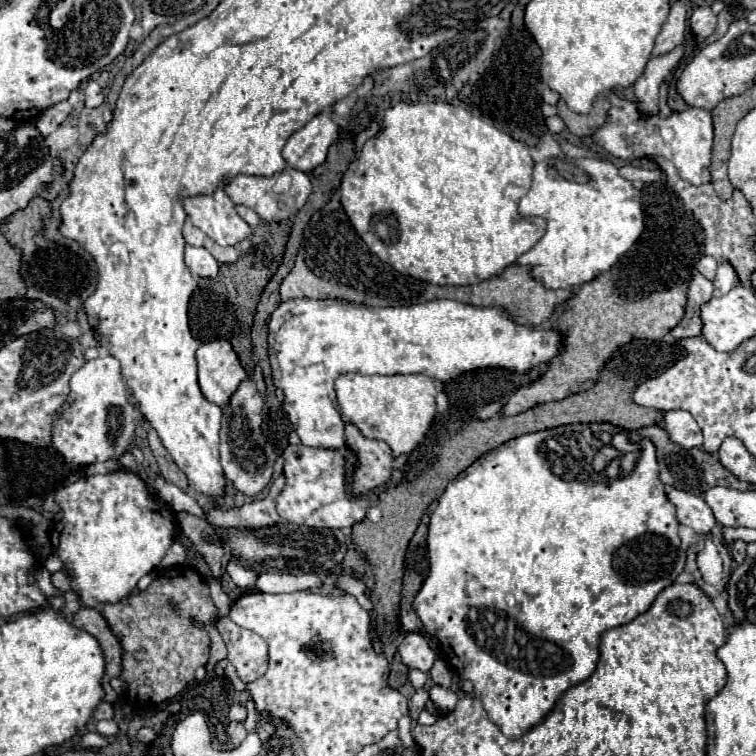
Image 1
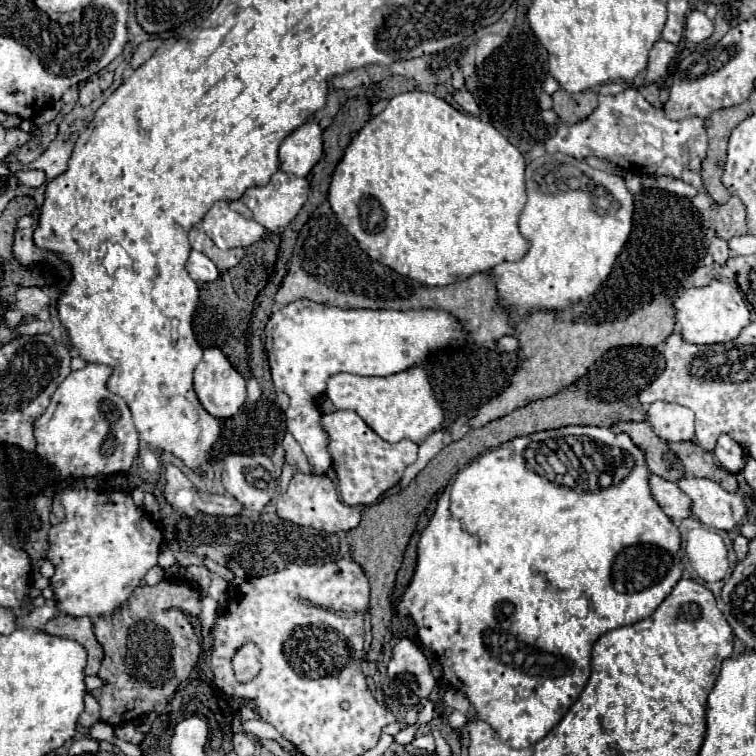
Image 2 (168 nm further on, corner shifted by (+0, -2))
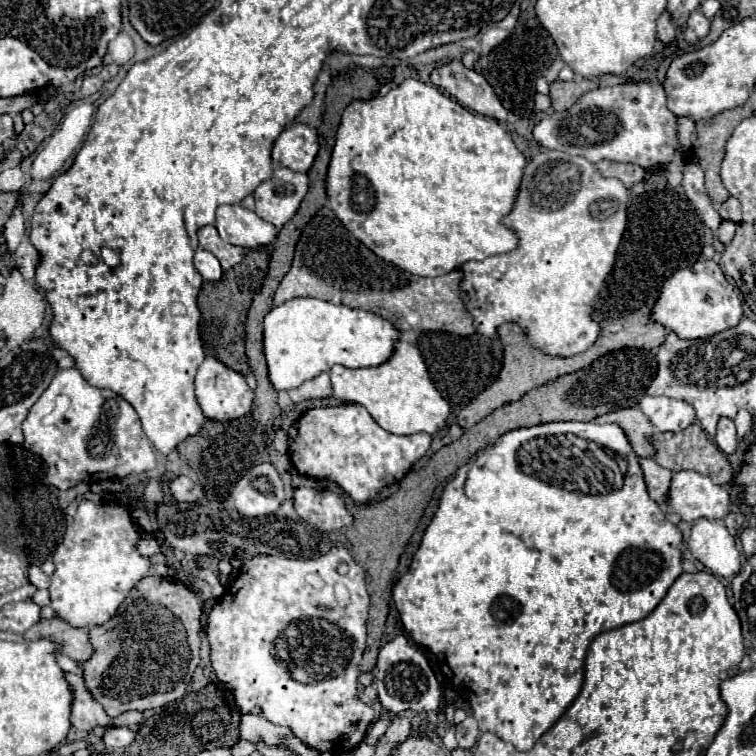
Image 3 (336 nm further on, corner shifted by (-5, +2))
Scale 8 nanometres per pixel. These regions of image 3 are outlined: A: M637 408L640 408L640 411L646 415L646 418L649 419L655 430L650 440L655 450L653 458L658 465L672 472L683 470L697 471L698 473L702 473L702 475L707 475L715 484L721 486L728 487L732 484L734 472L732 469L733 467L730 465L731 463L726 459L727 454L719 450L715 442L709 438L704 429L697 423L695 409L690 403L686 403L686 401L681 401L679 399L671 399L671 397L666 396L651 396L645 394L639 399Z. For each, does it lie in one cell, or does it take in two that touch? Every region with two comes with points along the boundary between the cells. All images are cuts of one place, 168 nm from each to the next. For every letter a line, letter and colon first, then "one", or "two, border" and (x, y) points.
A: two, border (696, 422), (691, 422), (678, 432), (655, 432)

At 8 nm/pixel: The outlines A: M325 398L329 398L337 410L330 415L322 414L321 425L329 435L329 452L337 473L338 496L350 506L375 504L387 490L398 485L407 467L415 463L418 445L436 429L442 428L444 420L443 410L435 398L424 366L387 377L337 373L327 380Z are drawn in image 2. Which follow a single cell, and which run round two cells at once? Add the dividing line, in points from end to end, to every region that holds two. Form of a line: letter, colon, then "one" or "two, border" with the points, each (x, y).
A: two, border (337, 410), (353, 410), (388, 442), (391, 443), (402, 438), (409, 438), (417, 445)

